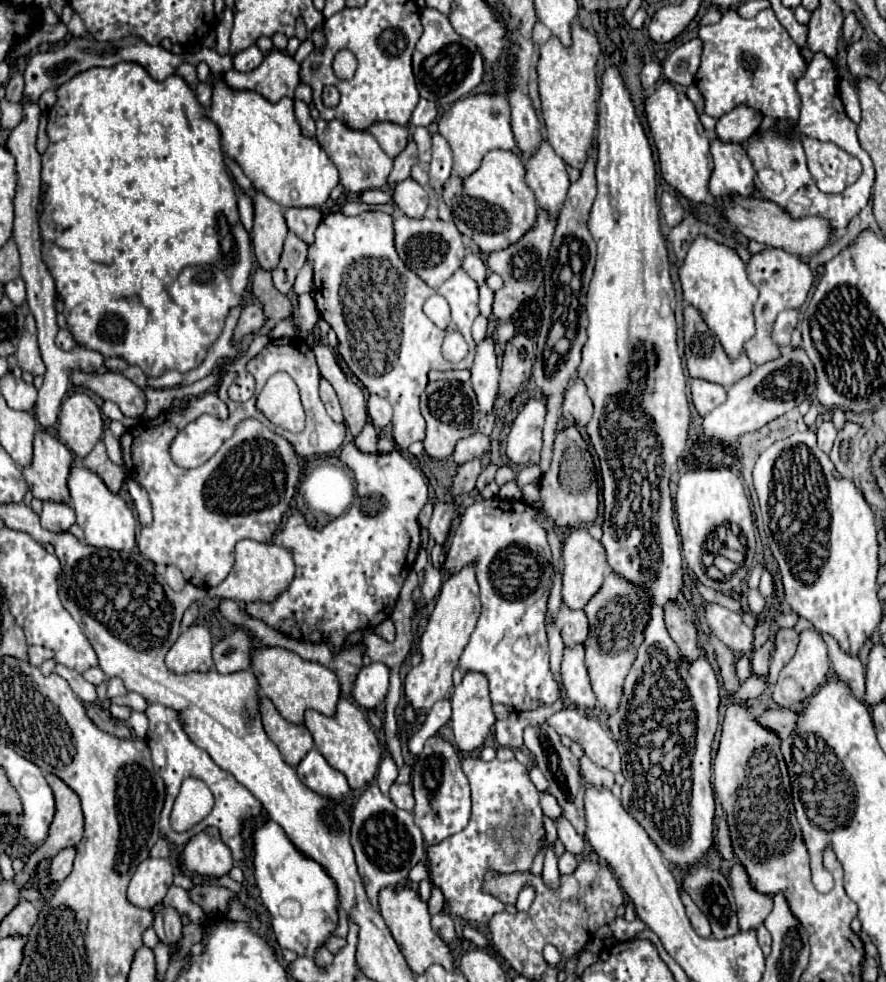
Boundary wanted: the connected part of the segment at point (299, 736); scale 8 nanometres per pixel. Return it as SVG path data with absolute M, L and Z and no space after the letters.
M261 698L259 706L267 736L279 748L283 760L287 760L291 766L297 766L307 756L307 752L313 750L313 738L309 730L303 724L291 724L281 718L277 708L267 698Z

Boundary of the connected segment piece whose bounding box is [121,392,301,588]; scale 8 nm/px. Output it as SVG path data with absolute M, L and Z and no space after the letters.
M203 394L197 400L189 402L189 410L185 414L177 412L163 412L153 420L141 418L141 422L129 428L121 438L121 450L125 460L125 470L131 480L141 484L151 500L153 506L153 522L141 528L137 538L137 546L143 556L153 560L155 564L171 564L177 566L183 578L197 586L197 588L213 588L219 586L233 568L233 552L239 540L255 540L255 542L269 542L275 530L281 526L281 518L291 504L295 494L295 486L301 474L297 454L291 444L265 428L259 420L247 418L239 422L233 436L209 458L203 466L185 470L171 460L167 444L181 432L185 424L195 420L201 414L215 414L219 418L227 418L227 404L217 398L217 394Z

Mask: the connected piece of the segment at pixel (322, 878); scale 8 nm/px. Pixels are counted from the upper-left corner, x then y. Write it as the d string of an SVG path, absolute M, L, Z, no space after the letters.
M265 820L253 830L253 868L255 884L263 906L271 914L279 946L295 950L299 956L315 956L317 946L325 944L337 922L339 900L335 882L315 860L303 856L273 820Z

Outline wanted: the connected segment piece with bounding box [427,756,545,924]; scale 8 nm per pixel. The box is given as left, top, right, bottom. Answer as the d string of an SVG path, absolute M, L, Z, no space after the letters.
M463 758L461 768L471 786L471 820L467 828L445 838L443 842L427 848L427 862L431 882L445 892L445 900L451 912L465 922L487 924L495 912L503 910L503 902L481 892L483 874L493 868L499 874L525 872L531 868L535 854L541 848L541 836L545 834L541 822L539 796L529 780L527 768L517 760L491 760Z

